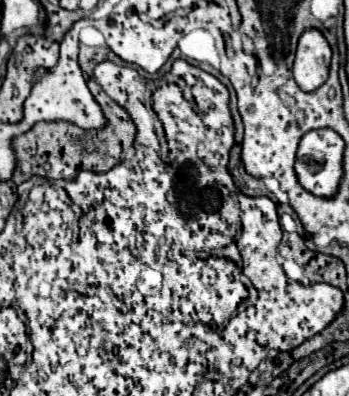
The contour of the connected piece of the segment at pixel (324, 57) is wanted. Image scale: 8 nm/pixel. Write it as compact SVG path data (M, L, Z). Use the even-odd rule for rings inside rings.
M308 29L298 41L294 79L304 91L318 89L328 79L332 49L318 29Z

